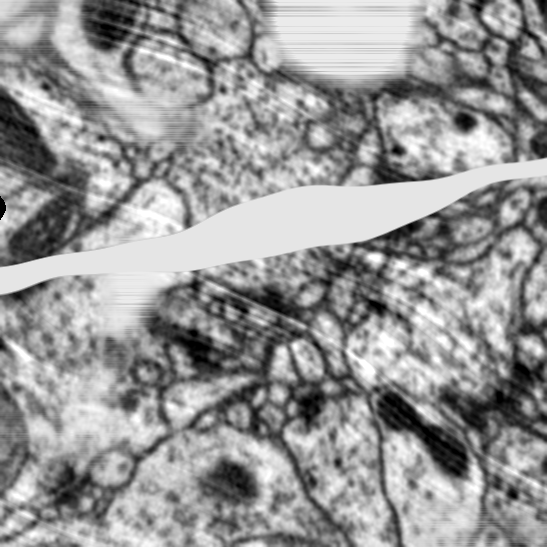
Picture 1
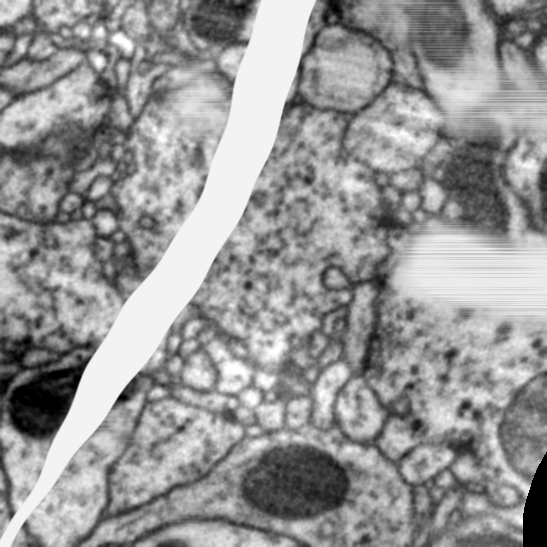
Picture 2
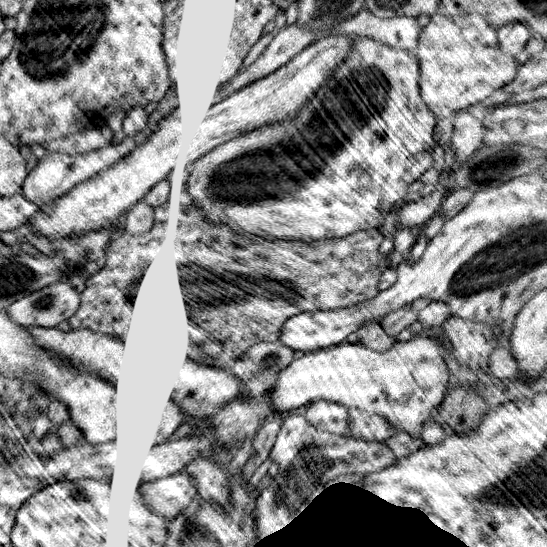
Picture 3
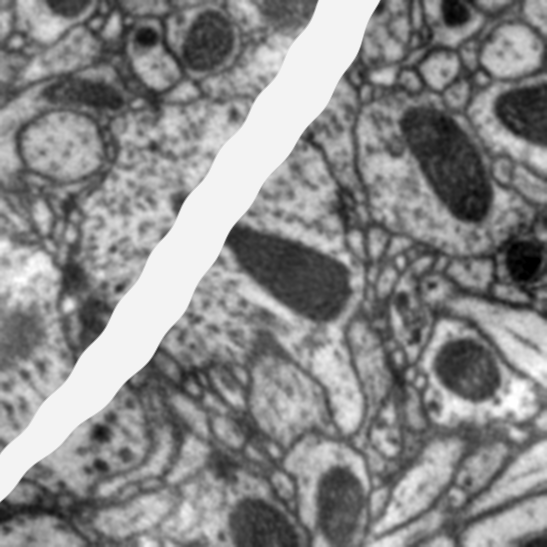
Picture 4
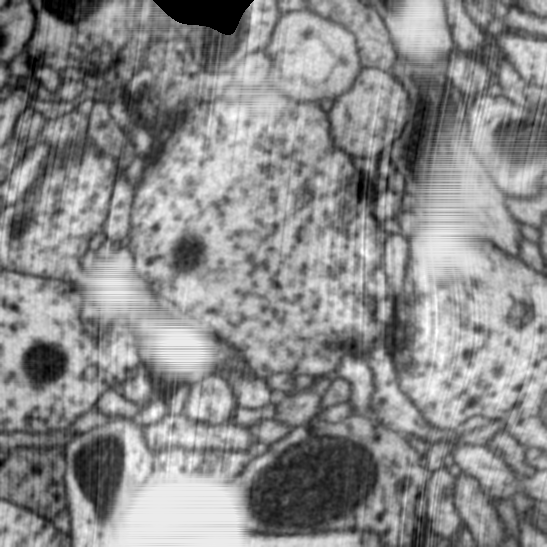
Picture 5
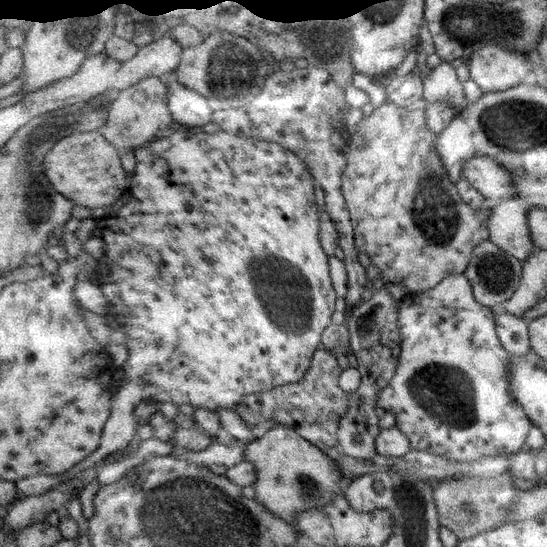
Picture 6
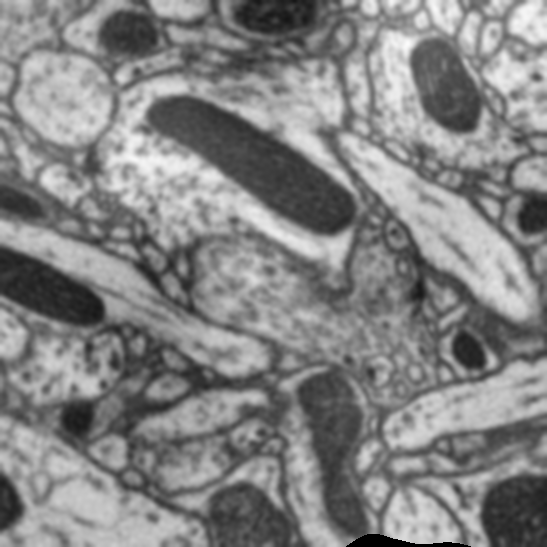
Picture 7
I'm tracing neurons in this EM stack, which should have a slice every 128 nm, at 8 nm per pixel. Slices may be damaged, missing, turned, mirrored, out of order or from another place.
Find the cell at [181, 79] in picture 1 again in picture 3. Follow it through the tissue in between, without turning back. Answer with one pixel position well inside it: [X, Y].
[455, 61]

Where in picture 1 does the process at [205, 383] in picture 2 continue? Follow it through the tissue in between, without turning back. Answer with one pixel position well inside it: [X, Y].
[327, 331]

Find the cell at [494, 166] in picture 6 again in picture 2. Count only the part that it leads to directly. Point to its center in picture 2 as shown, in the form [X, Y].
[24, 77]

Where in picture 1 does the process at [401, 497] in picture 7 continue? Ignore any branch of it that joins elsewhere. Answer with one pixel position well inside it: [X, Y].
[435, 483]

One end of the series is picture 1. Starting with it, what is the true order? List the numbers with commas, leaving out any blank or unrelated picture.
1, 2, 5, 6, 4, 7, 3

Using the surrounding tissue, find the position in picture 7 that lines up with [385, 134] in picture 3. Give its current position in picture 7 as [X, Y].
[153, 145]

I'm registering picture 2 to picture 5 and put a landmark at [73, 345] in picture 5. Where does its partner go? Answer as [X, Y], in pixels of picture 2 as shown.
[32, 291]

